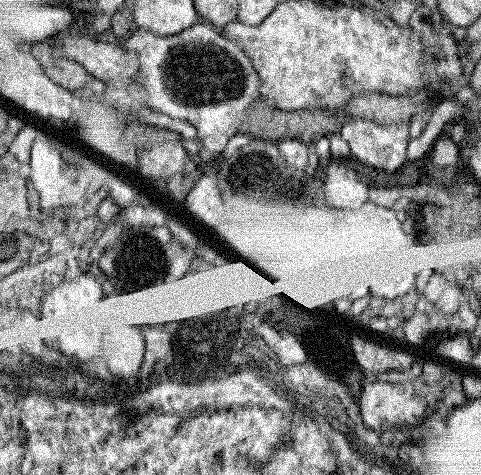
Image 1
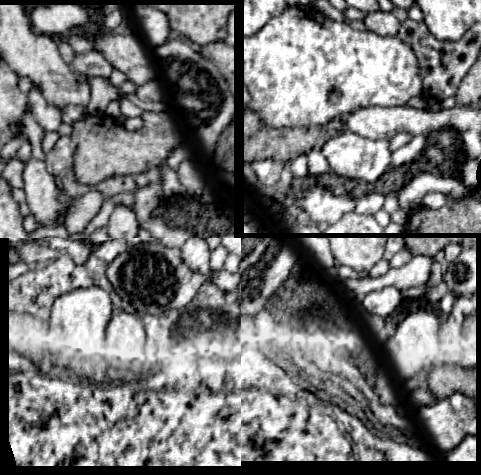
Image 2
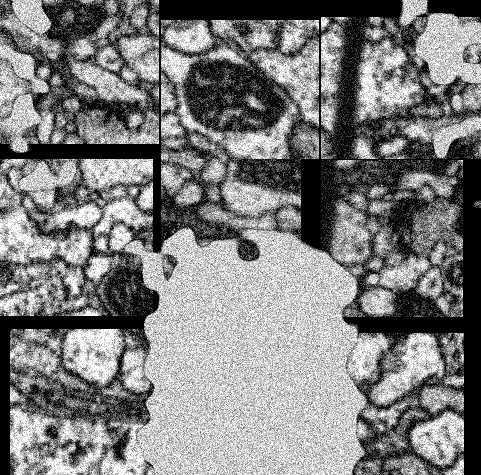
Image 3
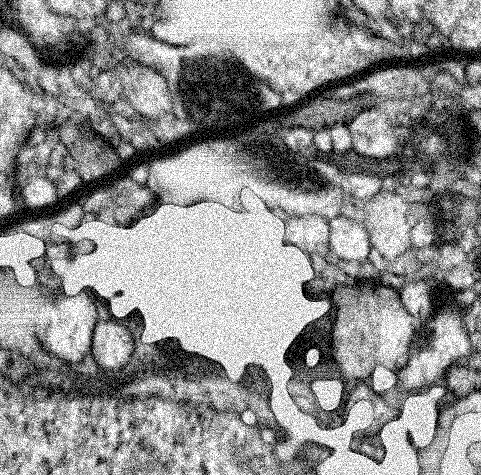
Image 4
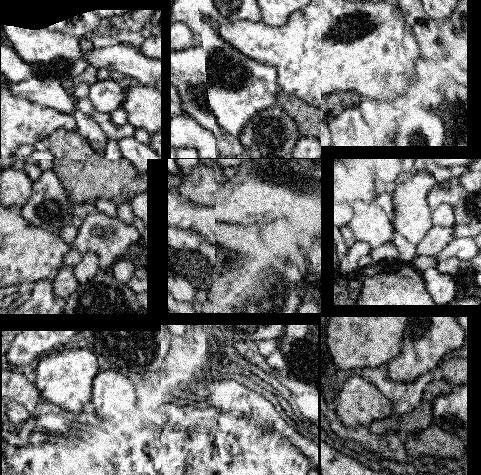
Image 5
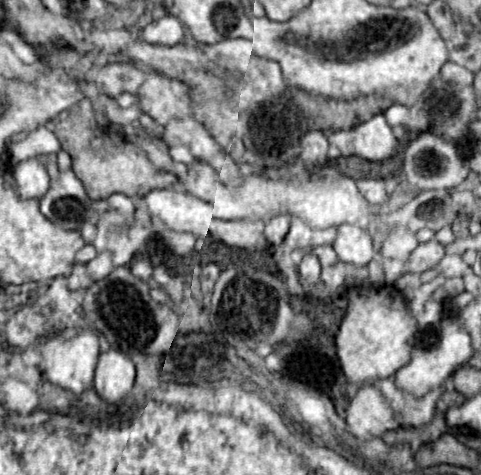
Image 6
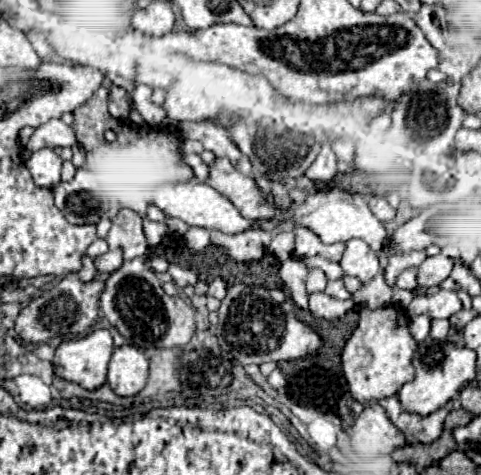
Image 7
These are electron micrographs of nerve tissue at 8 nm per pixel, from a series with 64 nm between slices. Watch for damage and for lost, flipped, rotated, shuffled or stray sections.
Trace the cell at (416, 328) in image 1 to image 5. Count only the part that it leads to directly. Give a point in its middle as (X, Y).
(442, 288)

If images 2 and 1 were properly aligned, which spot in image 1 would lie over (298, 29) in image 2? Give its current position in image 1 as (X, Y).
(305, 13)

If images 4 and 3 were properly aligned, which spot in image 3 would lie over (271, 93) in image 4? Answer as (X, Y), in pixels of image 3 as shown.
(289, 100)

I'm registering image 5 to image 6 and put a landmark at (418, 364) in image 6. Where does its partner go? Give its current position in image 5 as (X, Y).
(406, 355)

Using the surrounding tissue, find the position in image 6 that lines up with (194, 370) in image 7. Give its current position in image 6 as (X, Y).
(188, 355)

